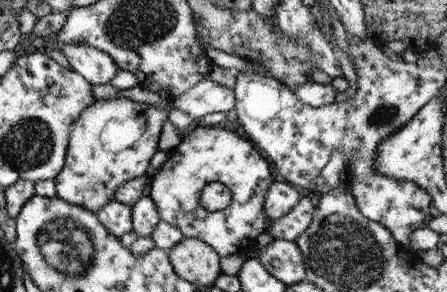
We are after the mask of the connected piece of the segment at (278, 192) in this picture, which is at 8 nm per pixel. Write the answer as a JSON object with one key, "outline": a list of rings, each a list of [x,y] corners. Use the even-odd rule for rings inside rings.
{"outline":[[[271,182],[263,199],[263,214],[267,216],[267,225],[286,214],[300,197],[299,192],[291,188],[289,183]]]}

